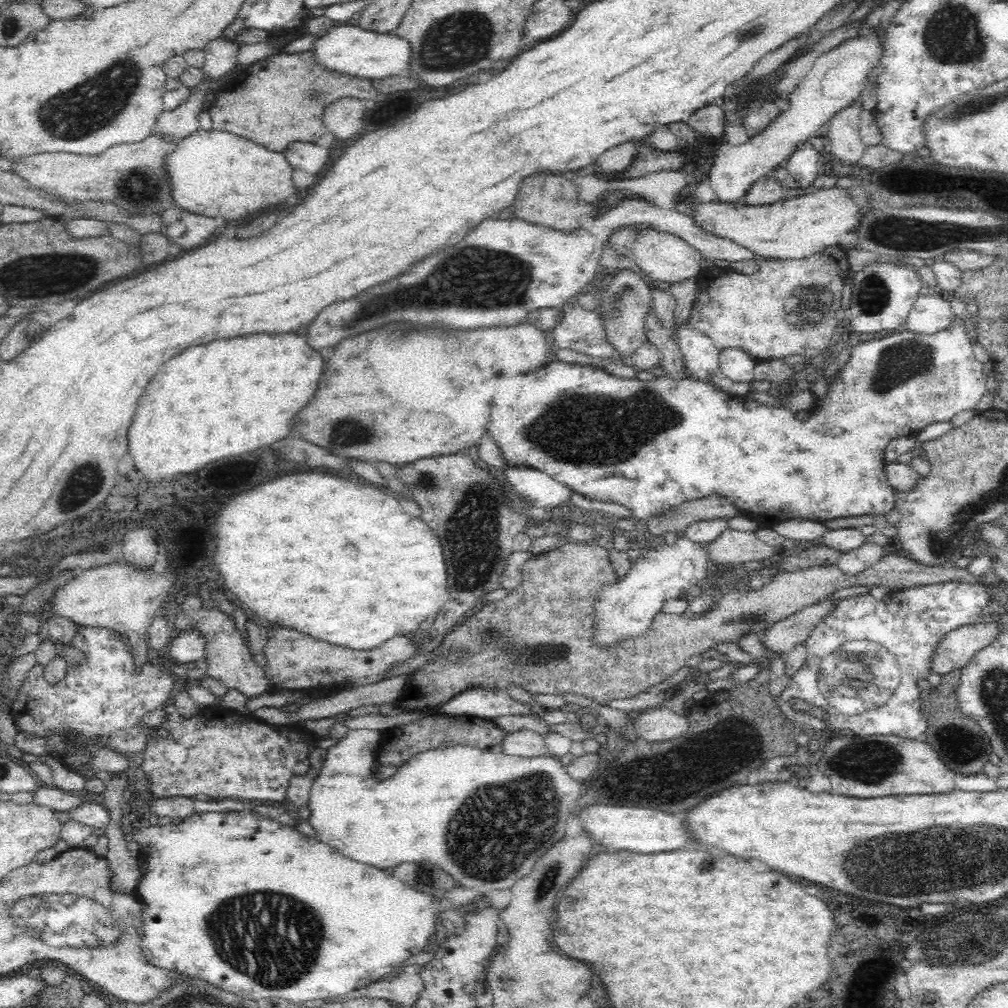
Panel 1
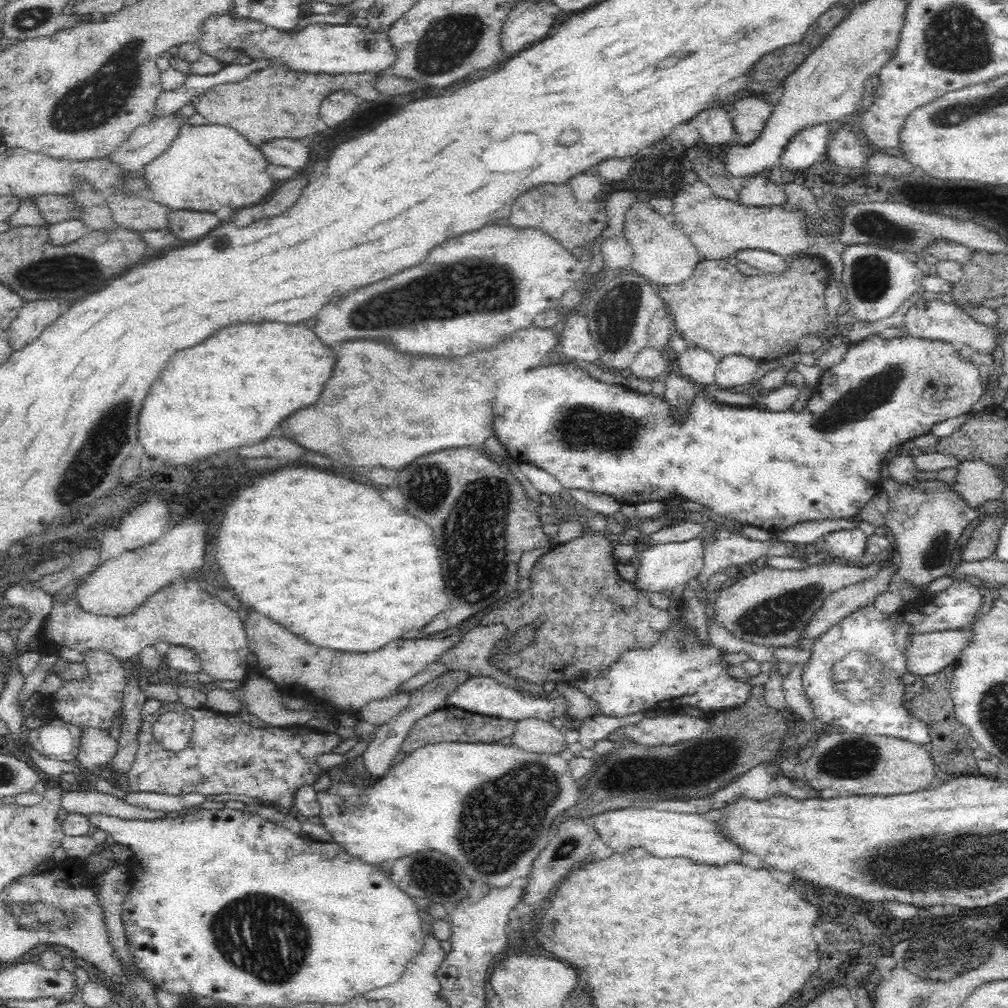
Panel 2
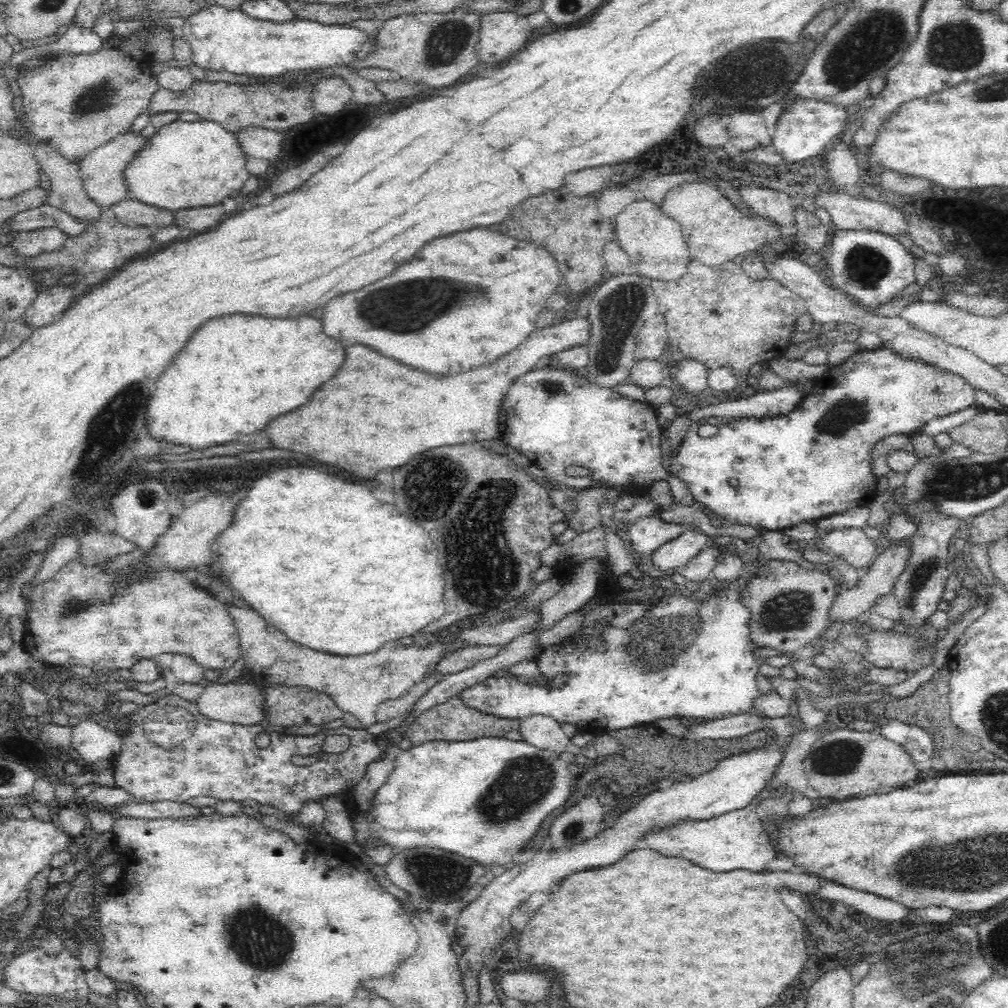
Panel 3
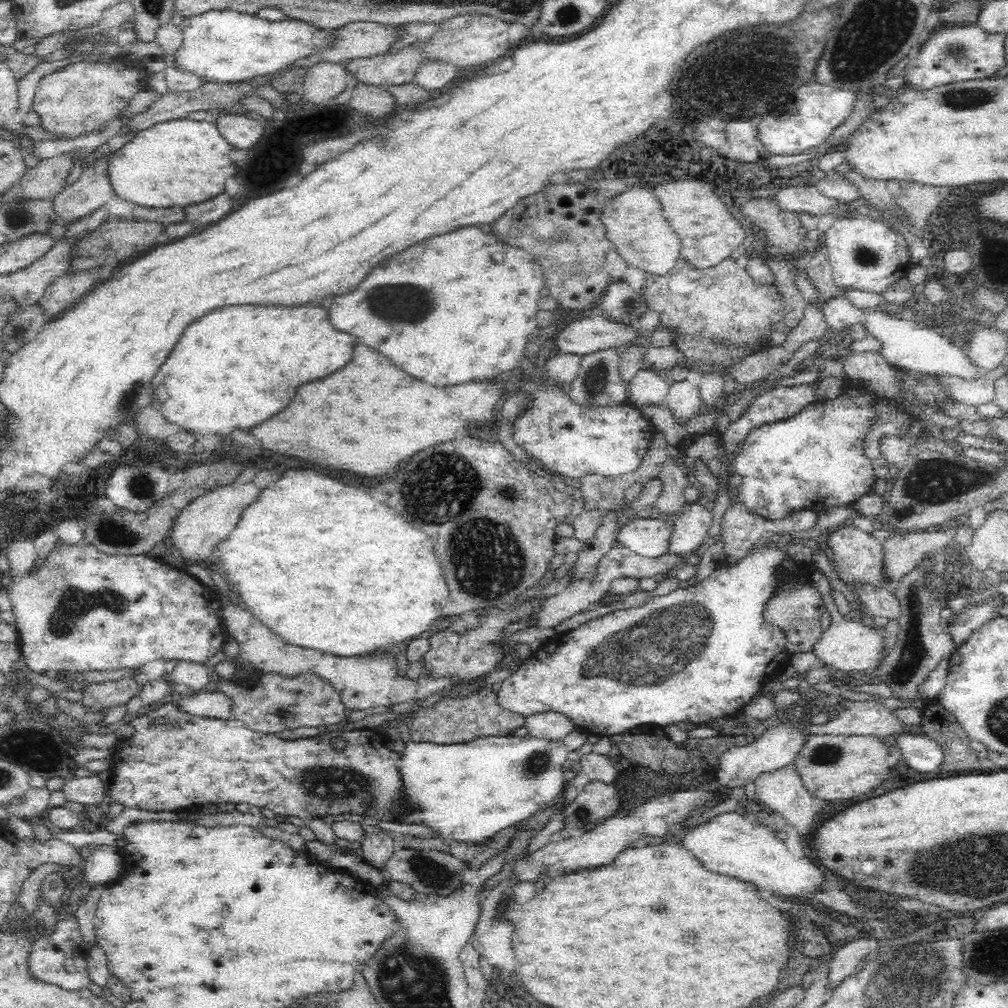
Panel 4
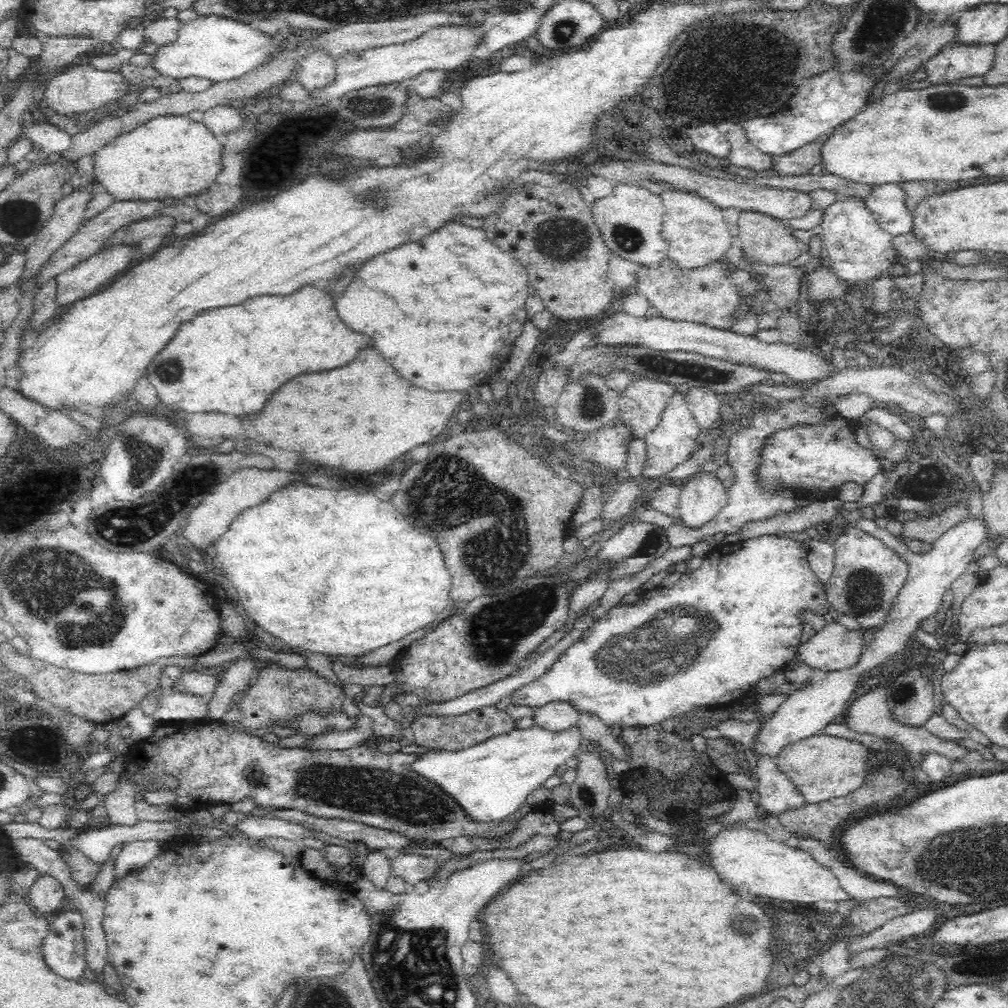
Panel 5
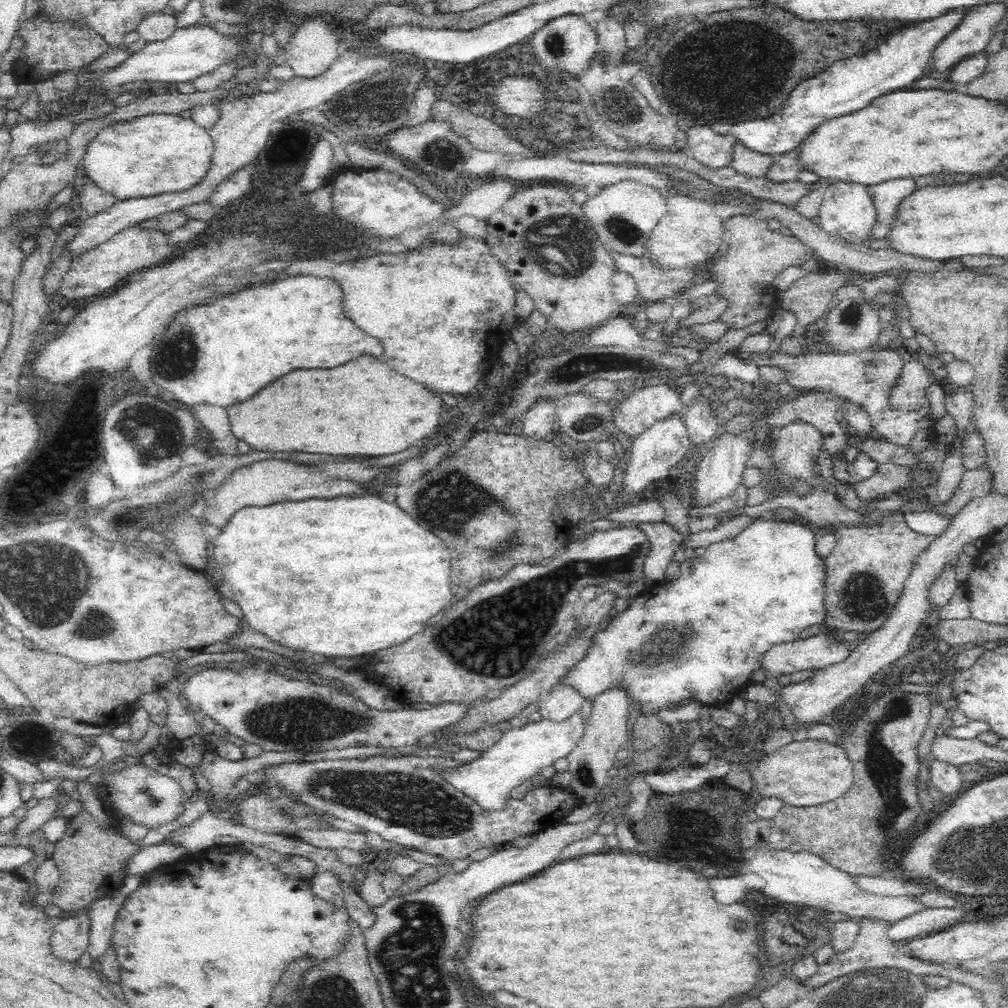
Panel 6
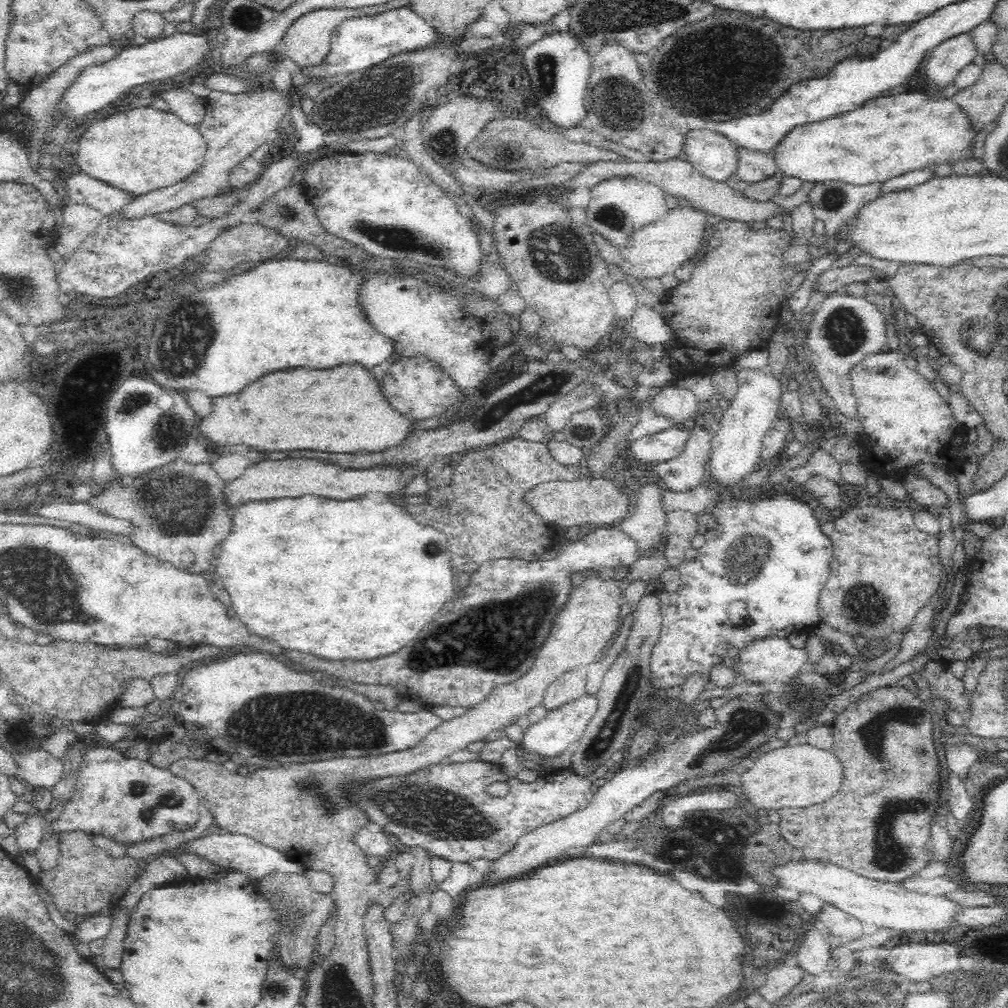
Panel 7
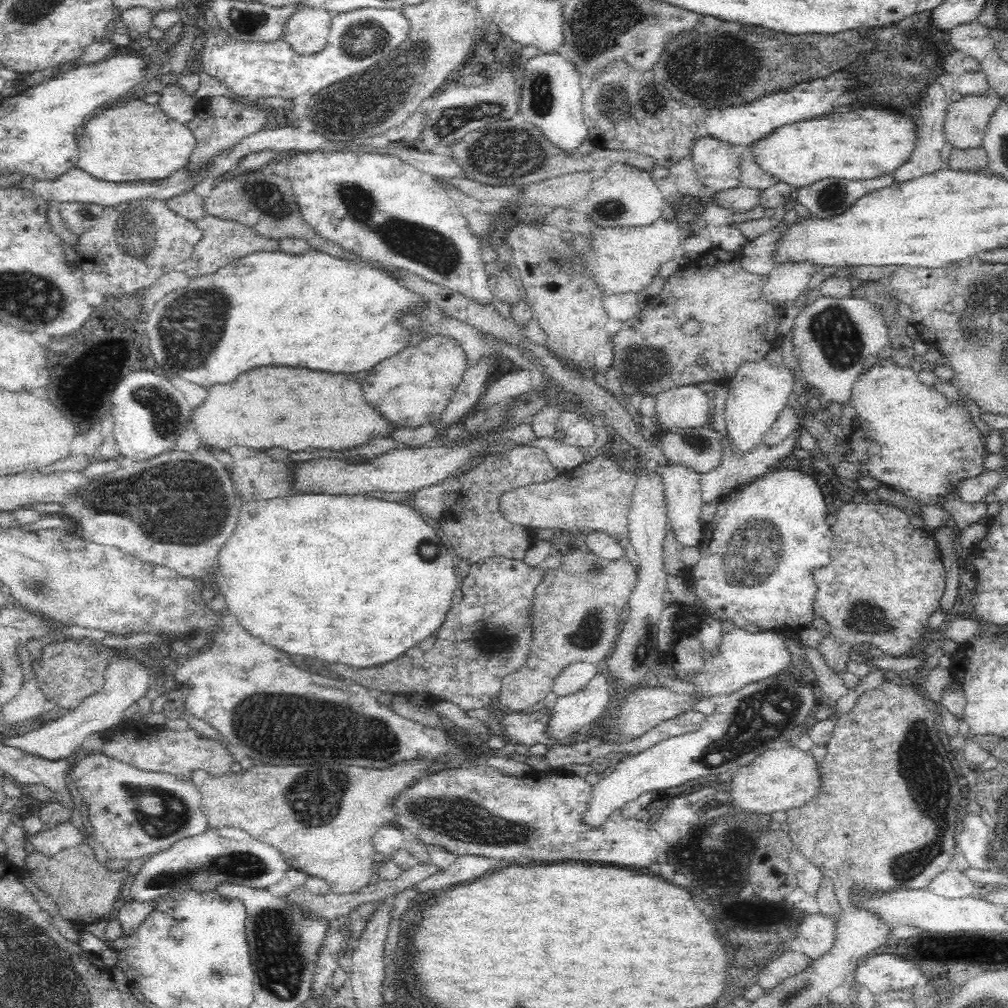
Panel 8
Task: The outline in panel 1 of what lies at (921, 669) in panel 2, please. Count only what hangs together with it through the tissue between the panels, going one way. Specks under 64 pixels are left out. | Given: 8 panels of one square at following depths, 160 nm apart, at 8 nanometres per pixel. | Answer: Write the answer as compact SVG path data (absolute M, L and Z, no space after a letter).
M986 622L964 625L947 632L936 643L931 652L928 671L945 675L954 669L961 669L997 635L998 623Z

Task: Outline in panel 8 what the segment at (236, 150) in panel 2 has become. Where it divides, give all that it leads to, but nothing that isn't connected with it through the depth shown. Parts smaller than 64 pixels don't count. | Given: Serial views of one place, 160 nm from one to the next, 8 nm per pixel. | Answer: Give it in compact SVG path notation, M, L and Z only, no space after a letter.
M141 98L130 102L103 106L90 122L84 126L84 136L78 140L80 150L77 168L84 170L98 180L110 182L126 182L133 180L160 180L166 178L176 170L188 165L190 155L197 145L190 129L176 120L172 120L162 112L157 105L148 104Z

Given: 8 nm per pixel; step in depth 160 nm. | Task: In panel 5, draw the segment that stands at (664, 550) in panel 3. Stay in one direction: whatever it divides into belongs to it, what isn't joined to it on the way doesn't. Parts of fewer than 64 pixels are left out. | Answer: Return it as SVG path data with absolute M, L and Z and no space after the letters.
M716 471L698 472L680 487L679 518L686 527L701 527L728 505L729 488L718 480Z

